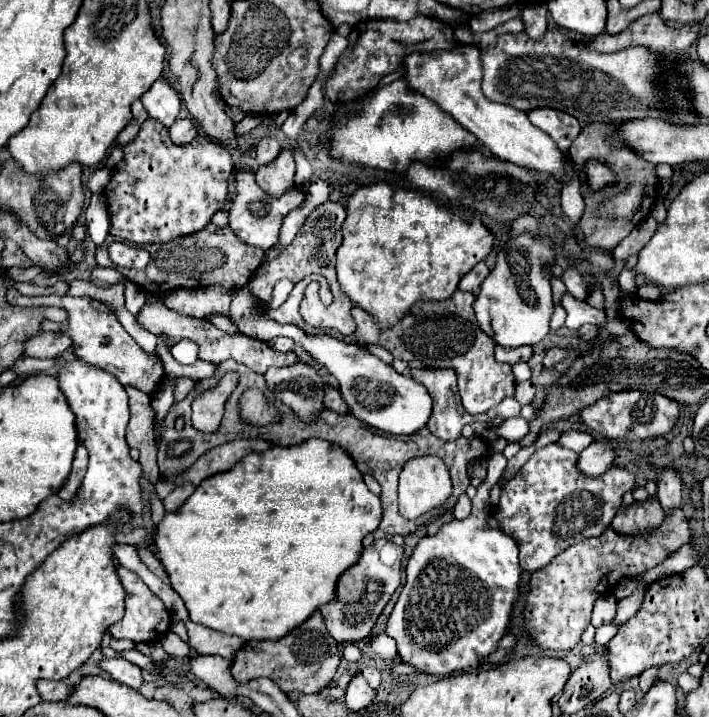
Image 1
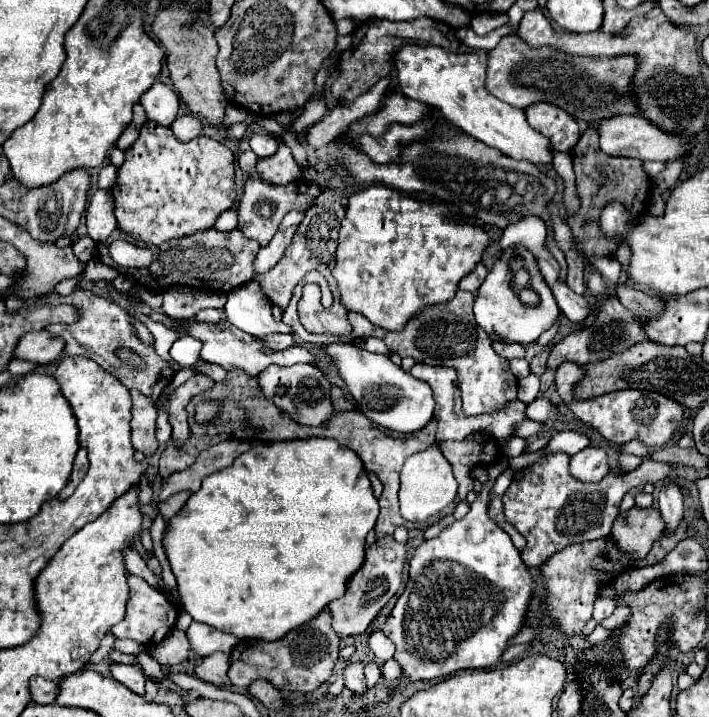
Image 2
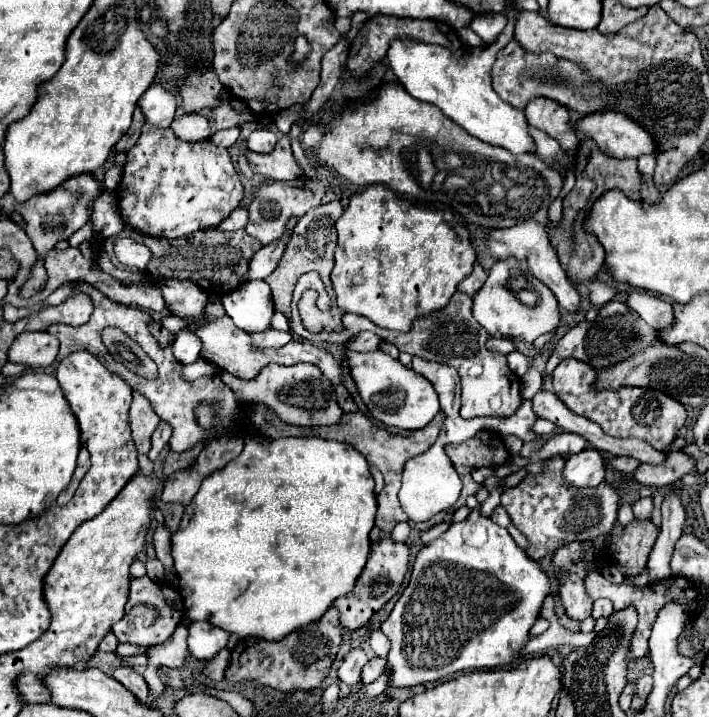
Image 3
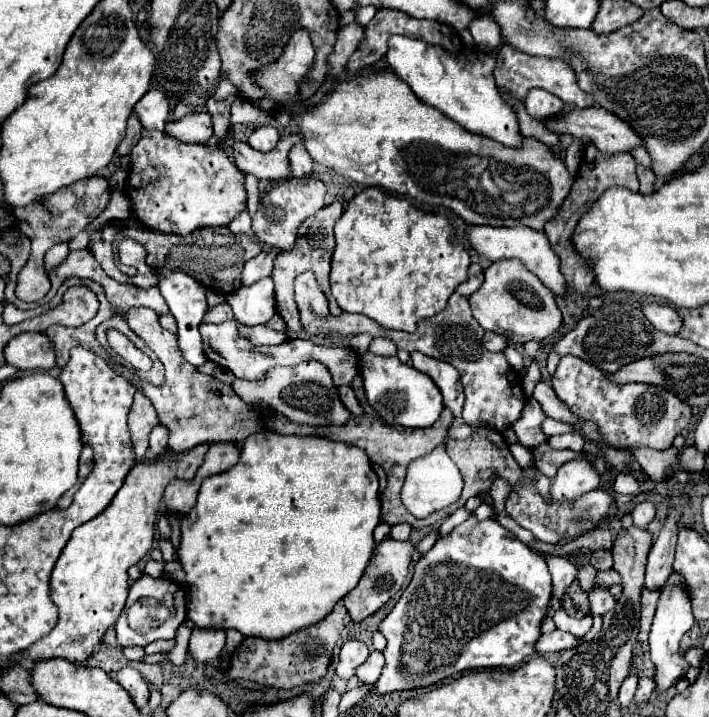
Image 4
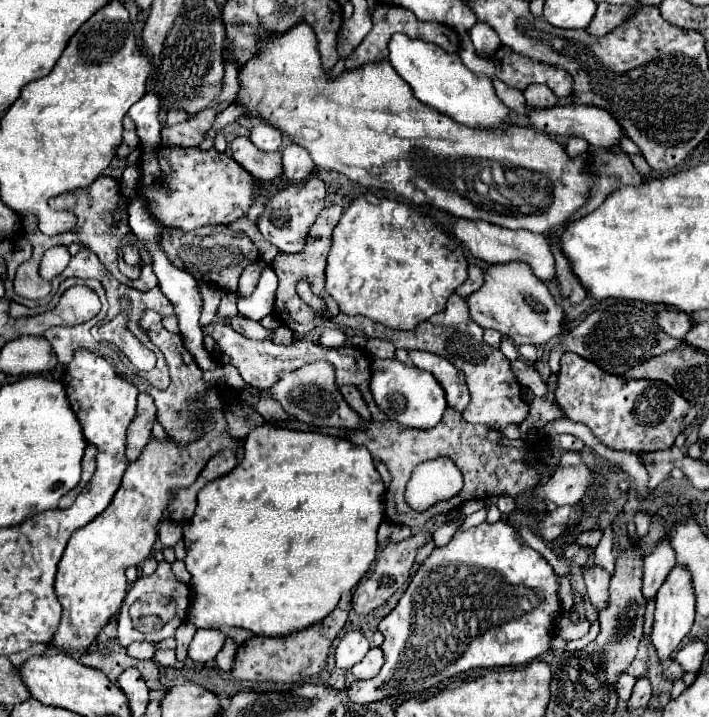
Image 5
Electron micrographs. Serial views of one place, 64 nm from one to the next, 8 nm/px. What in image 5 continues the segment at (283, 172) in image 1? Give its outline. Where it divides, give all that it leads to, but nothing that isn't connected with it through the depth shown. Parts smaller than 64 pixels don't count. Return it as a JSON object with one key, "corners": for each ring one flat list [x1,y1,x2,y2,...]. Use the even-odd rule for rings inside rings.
{"corners":[[234,138,230,142,230,150,232,150,232,158,248,172,252,172,252,176,256,176,262,182,270,182,274,178,278,178,282,174,282,154,280,152,260,152,250,138]]}

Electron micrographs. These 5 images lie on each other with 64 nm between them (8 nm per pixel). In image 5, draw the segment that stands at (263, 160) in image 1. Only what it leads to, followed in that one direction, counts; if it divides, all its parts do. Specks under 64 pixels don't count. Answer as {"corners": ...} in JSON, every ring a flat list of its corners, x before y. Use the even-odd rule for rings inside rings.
{"corners":[[260,122,250,130,250,140,254,142,256,148,260,148,264,152,278,152,280,144,282,144,282,132,272,128,270,124]]}

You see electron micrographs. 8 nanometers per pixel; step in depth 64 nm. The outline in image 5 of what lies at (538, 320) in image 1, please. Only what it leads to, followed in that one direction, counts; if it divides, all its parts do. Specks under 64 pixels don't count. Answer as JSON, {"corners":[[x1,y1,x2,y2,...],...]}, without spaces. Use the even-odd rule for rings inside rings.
{"corners":[[498,264,490,266,486,272,486,282,480,290,468,296,470,318,482,328,498,330,508,336,514,344,534,344,542,346,552,338,564,334,564,310,540,278,528,268,528,264]]}

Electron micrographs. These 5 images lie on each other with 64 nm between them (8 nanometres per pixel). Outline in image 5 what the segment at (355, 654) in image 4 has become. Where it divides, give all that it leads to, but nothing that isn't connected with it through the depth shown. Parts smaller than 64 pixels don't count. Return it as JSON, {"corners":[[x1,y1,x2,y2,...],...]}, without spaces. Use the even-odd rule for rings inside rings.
{"corners":[[360,630,346,632,336,648,336,668,342,668,342,670,352,668,356,662,360,662,366,656,368,650,370,650,370,644]]}

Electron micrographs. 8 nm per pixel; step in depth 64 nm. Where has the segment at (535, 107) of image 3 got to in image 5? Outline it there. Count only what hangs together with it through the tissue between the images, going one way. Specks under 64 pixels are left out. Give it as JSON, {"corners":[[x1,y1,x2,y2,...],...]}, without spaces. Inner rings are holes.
{"corners":[[530,84,524,90,524,98,526,98,526,104,532,106,532,108,534,106,536,108,548,108,548,106,556,106,558,104,556,94,544,84]]}

